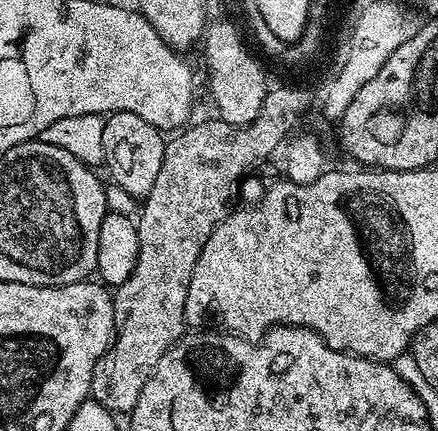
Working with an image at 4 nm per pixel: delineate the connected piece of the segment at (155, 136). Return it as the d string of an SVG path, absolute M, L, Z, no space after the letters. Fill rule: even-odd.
M112 112L105 119L105 158L103 164L111 171L119 192L145 198L153 190L153 182L161 171L161 158L165 158L165 136L145 118L137 118L132 112Z

